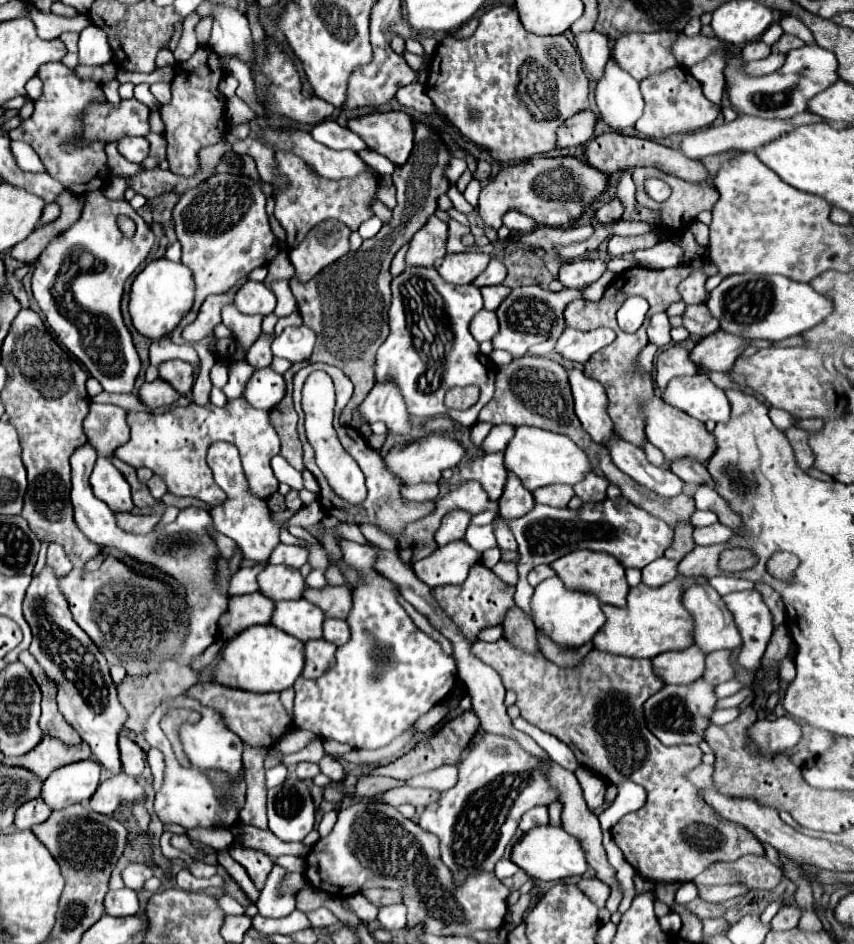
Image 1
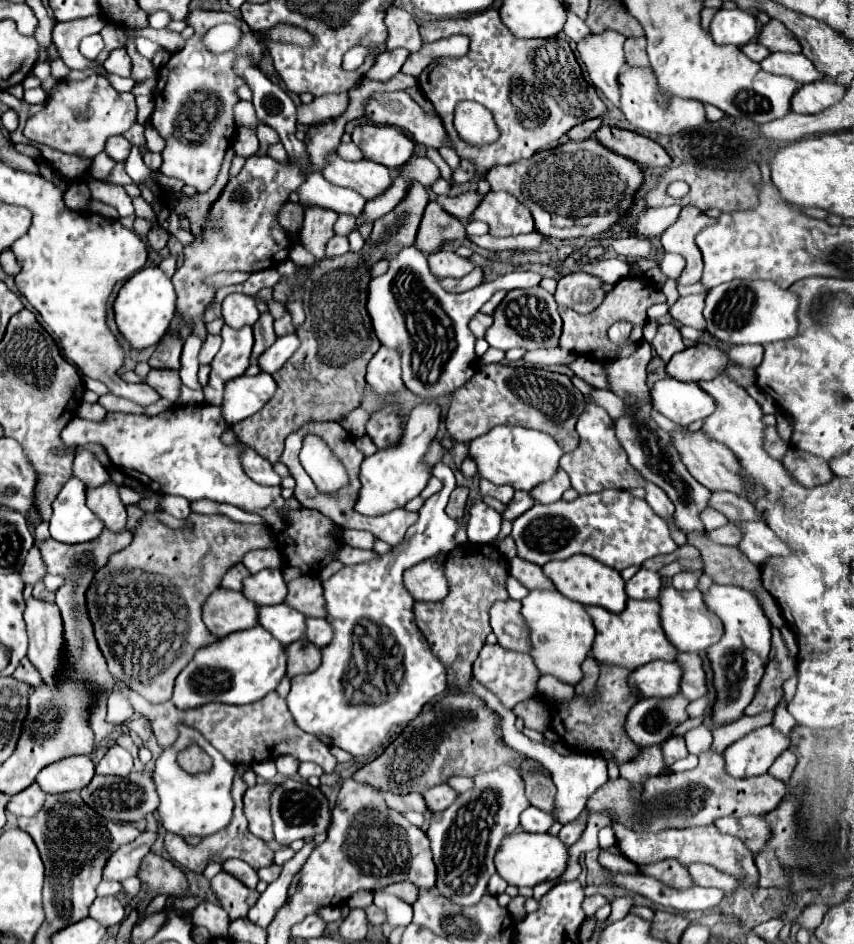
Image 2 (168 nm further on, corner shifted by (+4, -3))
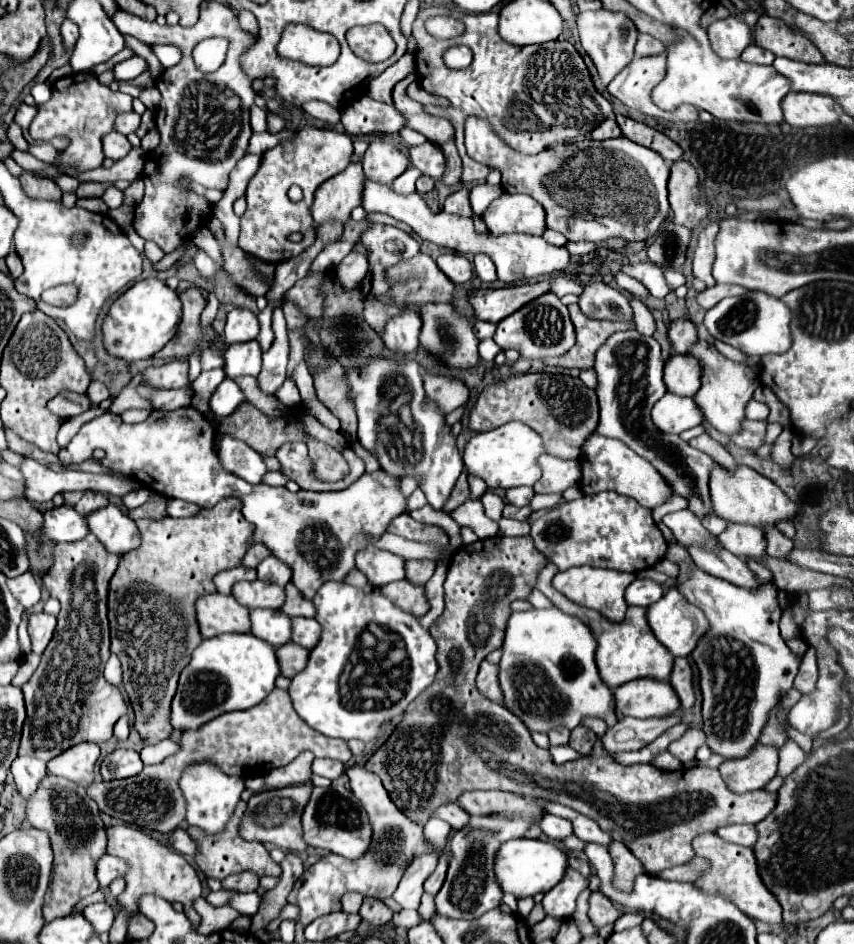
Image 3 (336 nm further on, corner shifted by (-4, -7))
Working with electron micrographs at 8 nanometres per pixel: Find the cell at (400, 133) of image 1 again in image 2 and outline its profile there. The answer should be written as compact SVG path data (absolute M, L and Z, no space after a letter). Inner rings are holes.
M359 124L351 134L367 160L379 162L387 168L403 166L415 150L415 142L397 126Z

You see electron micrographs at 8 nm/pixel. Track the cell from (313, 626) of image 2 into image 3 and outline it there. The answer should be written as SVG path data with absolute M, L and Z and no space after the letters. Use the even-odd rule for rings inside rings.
M293 618L293 642L303 648L317 646L321 636L321 626L313 618Z

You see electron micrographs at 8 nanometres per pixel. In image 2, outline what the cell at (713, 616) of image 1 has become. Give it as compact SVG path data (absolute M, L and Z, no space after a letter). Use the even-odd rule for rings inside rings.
M671 588L661 590L659 594L659 604L661 604L661 626L669 638L669 642L679 650L679 652L705 652L709 646L717 644L723 636L723 624L721 620L705 608L703 602L703 592L691 590L691 592L681 592Z

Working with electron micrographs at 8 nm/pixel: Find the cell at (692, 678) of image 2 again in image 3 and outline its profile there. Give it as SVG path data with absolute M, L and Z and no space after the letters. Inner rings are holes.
M675 658L669 684L673 684L677 698L681 702L681 708L683 710L691 708L695 702L695 692L693 692L693 680L691 680L691 666L687 658Z

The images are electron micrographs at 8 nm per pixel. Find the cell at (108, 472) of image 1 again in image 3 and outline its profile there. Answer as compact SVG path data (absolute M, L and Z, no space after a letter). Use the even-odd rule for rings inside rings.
M113 504L89 514L87 524L91 534L95 534L111 554L123 556L141 546L141 534L135 522Z

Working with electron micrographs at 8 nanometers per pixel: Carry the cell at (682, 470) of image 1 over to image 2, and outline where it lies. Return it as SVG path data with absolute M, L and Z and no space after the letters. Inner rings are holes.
M711 492L709 508L725 514L731 520L763 520L755 506L733 492Z

